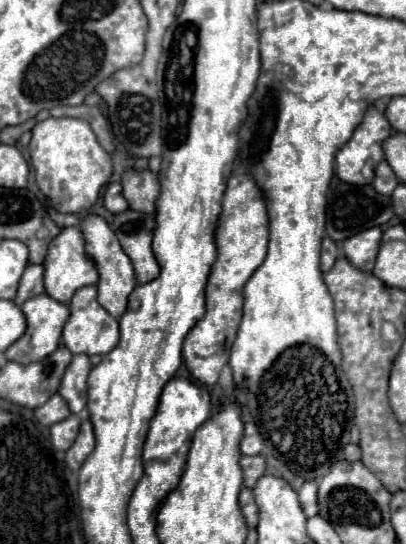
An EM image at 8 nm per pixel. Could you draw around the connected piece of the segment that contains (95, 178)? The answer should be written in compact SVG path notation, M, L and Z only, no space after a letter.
M46 118L32 128L30 160L36 172L36 184L52 208L62 214L80 214L90 210L100 190L112 174L112 158L98 144L88 122L80 118Z

